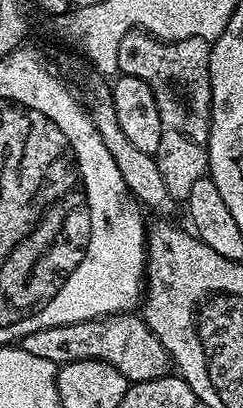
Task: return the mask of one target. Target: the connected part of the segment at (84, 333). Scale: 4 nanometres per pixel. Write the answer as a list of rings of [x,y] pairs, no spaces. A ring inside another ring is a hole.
[[[138,314],[102,316],[98,320],[72,322],[66,326],[48,326],[46,330],[36,330],[36,334],[25,336],[20,341],[20,347],[28,350],[28,354],[48,358],[48,362],[59,366],[81,360],[108,362],[108,366],[116,366],[116,370],[124,374],[127,382],[160,378],[167,375],[172,368],[164,342],[156,338],[154,331]]]

